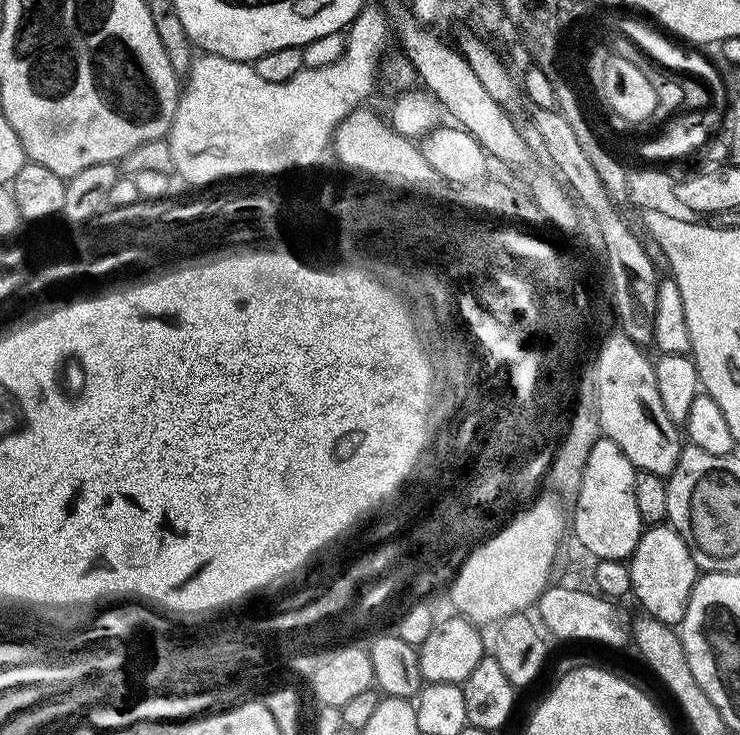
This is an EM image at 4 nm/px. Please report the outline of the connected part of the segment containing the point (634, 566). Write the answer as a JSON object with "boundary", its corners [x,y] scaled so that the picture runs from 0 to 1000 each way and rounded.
{"boundary":[[[901,712],[876,716],[865,725],[865,736],[849,767],[853,810],[870,826],[874,837],[889,846],[918,852],[924,844],[932,808],[943,788],[943,774],[927,737]]]}

